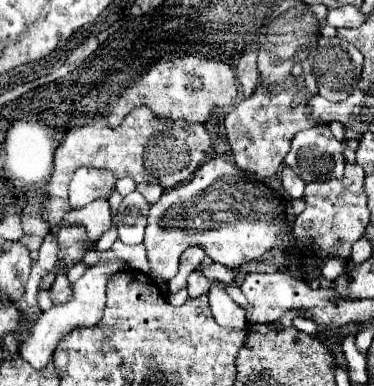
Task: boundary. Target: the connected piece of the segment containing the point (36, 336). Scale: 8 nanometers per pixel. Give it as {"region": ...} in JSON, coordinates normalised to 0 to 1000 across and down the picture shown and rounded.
{"region":[[[299,666],[289,676],[262,676],[257,687],[241,687],[235,702],[193,738],[193,769],[176,785],[150,785],[139,801],[118,806],[107,816],[107,826],[91,837],[80,868],[53,889],[53,920],[64,930],[75,930],[75,940],[96,956],[123,951],[123,940],[139,925],[155,883],[171,878],[171,868],[182,868],[182,863],[193,863],[198,852],[214,852],[214,847],[246,847],[251,837],[262,837],[273,826],[273,806],[278,806],[278,790],[283,790],[289,723],[299,723],[299,712],[316,712],[337,692],[342,692],[342,681],[316,671],[316,666]]]}

